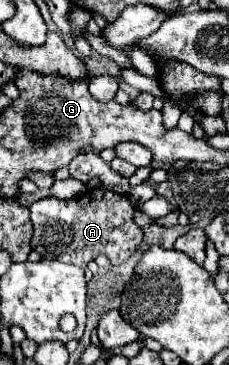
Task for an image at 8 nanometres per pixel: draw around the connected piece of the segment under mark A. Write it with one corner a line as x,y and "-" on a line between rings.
103,187
91,189
91,191
83,193
81,197
67,199
67,201
57,199
57,197
45,197
45,199
31,203
29,209
31,209
31,221
33,221
31,247
45,259
57,259
61,263
71,263
71,265
85,269
89,261
93,261
99,253
103,253
109,257
109,261
113,265
119,265
119,263
125,263
139,249
139,245
143,241
141,227
135,225
135,221
131,221
131,211
135,211
135,207
131,205
129,197
111,193
109,189
103,189

